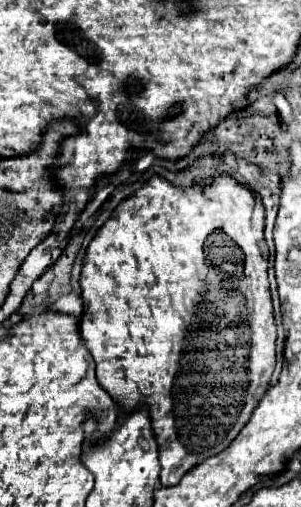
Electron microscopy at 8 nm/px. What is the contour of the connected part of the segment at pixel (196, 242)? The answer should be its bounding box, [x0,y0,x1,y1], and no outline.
[79,173,275,485]

